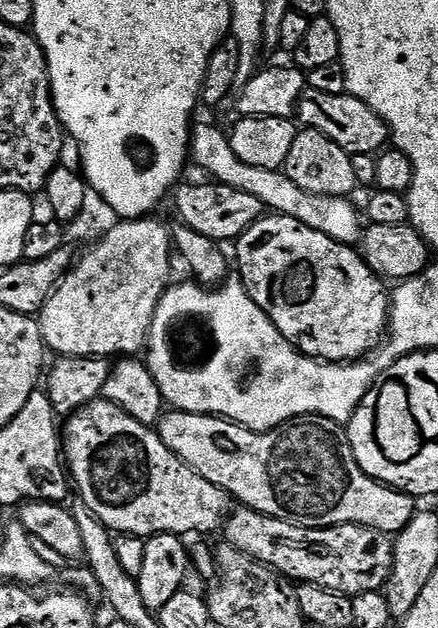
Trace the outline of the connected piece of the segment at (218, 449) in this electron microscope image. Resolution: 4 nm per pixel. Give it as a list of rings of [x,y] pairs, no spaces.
[[[174,409],[163,412],[156,432],[164,447],[171,449],[183,463],[208,479],[208,483],[223,489],[235,502],[264,515],[284,519],[302,529],[363,525],[379,529],[381,533],[397,535],[414,518],[416,512],[416,501],[410,494],[400,493],[389,485],[383,485],[381,481],[372,479],[364,472],[352,455],[345,428],[327,417],[295,419],[277,425],[275,429],[259,431],[246,429],[225,417],[216,417],[209,413],[185,413],[182,409]]]

